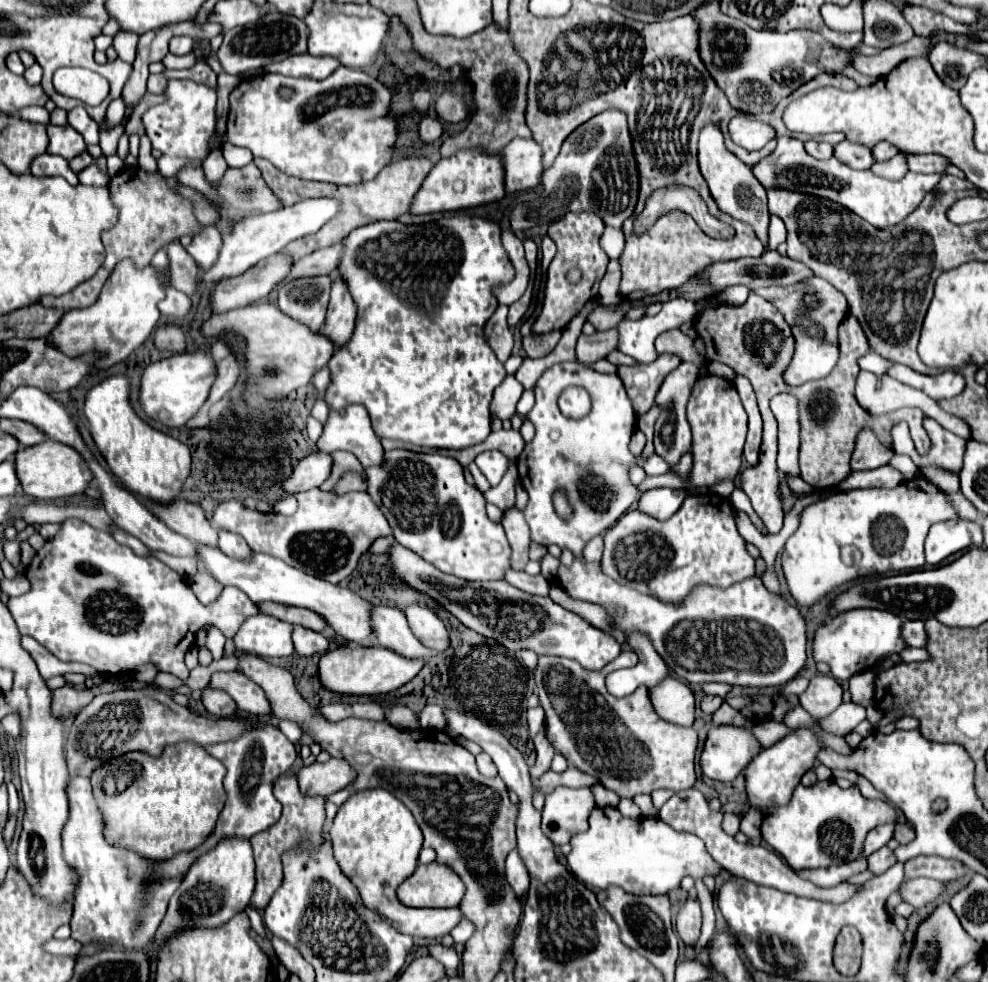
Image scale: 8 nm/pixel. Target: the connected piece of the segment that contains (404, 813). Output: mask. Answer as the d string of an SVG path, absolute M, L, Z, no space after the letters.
M368 788L352 794L338 810L330 828L334 846L334 858L340 870L358 888L364 904L382 918L394 922L392 926L416 938L438 938L446 936L454 926L460 924L460 908L450 910L420 910L402 906L396 898L396 884L412 876L418 864L418 852L422 848L422 832L412 812L388 790Z

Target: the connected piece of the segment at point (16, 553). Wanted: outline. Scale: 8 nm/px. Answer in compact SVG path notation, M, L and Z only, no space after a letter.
M28 525L26 530L18 532L18 536L14 540L6 540L4 542L4 556L8 562L12 562L14 566L20 566L20 544L36 532L32 525Z

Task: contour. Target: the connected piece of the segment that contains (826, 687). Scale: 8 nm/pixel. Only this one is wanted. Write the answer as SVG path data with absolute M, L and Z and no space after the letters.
M816 674L798 700L810 716L828 716L842 704L842 686L832 676Z

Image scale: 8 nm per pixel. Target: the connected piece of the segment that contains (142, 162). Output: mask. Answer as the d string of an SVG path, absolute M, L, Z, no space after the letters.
M147 135L140 138L140 147L138 154L138 166L146 168L149 172L157 170L157 160L151 154L151 142Z

